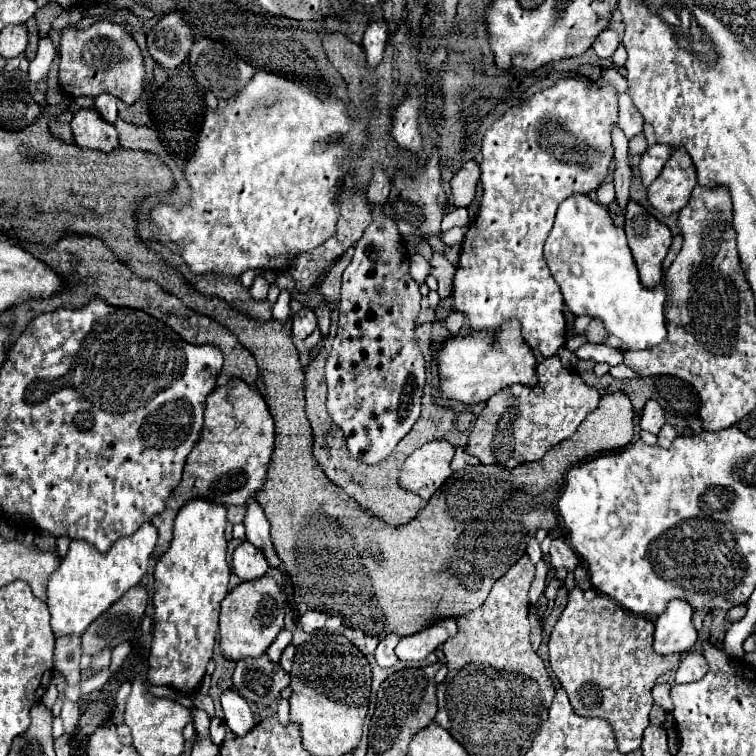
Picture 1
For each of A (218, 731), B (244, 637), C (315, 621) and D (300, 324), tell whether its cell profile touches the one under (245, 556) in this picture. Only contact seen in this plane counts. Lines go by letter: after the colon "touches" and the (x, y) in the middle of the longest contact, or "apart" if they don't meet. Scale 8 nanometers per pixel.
A: apart
B: touches (255, 578)
C: apart
D: apart

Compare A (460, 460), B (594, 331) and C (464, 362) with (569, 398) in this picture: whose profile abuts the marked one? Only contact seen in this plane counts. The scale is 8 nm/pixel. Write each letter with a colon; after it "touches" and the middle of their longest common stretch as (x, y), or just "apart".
A: touches (472, 454)
B: apart
C: touches (516, 383)

